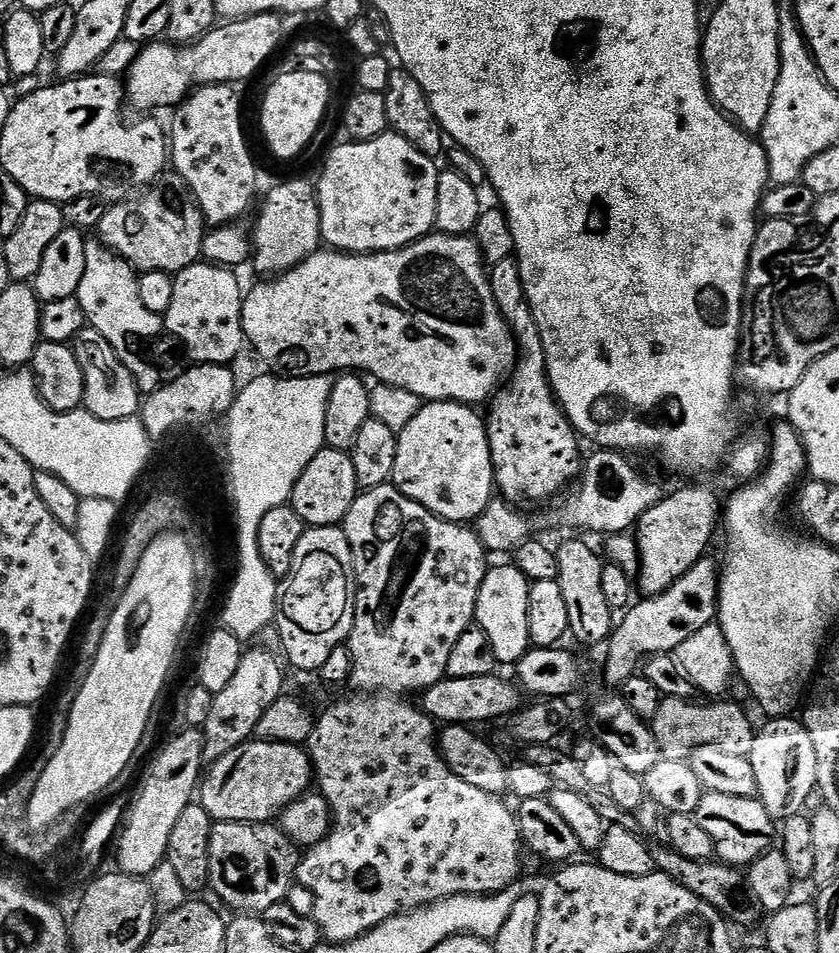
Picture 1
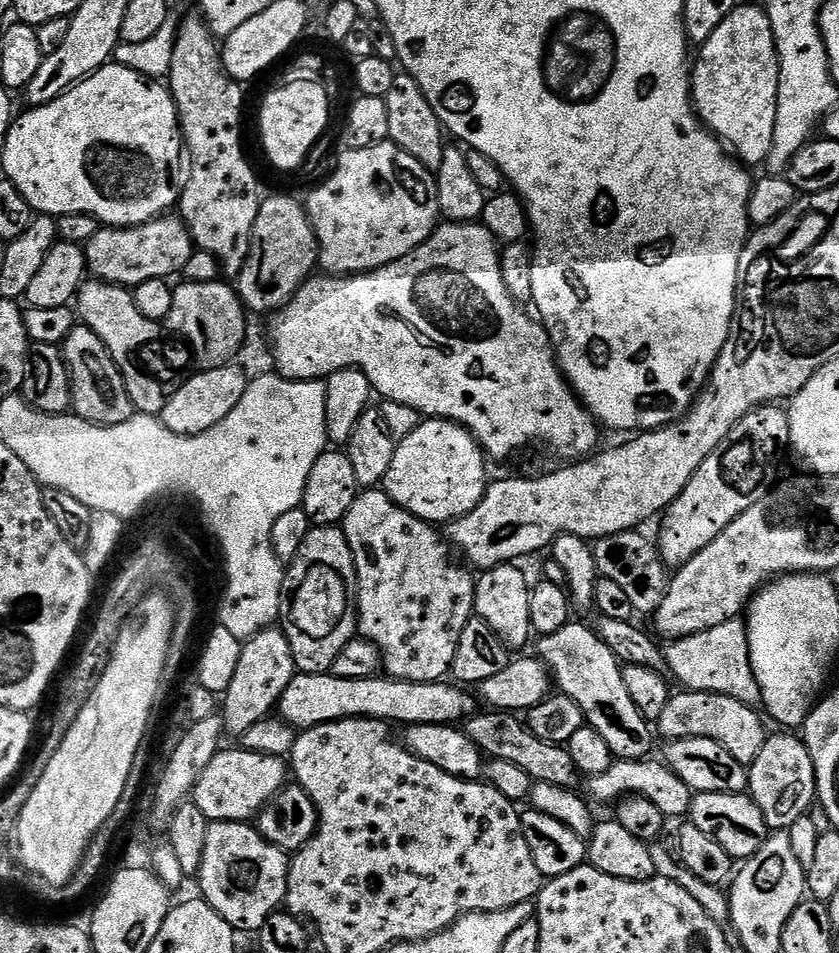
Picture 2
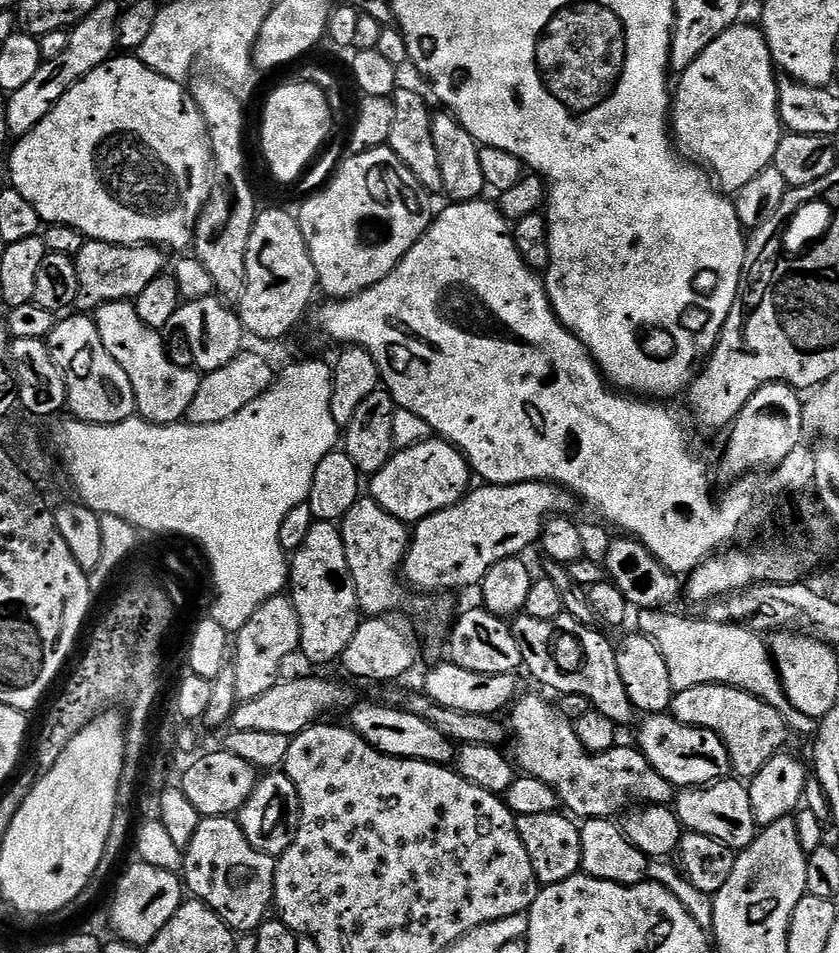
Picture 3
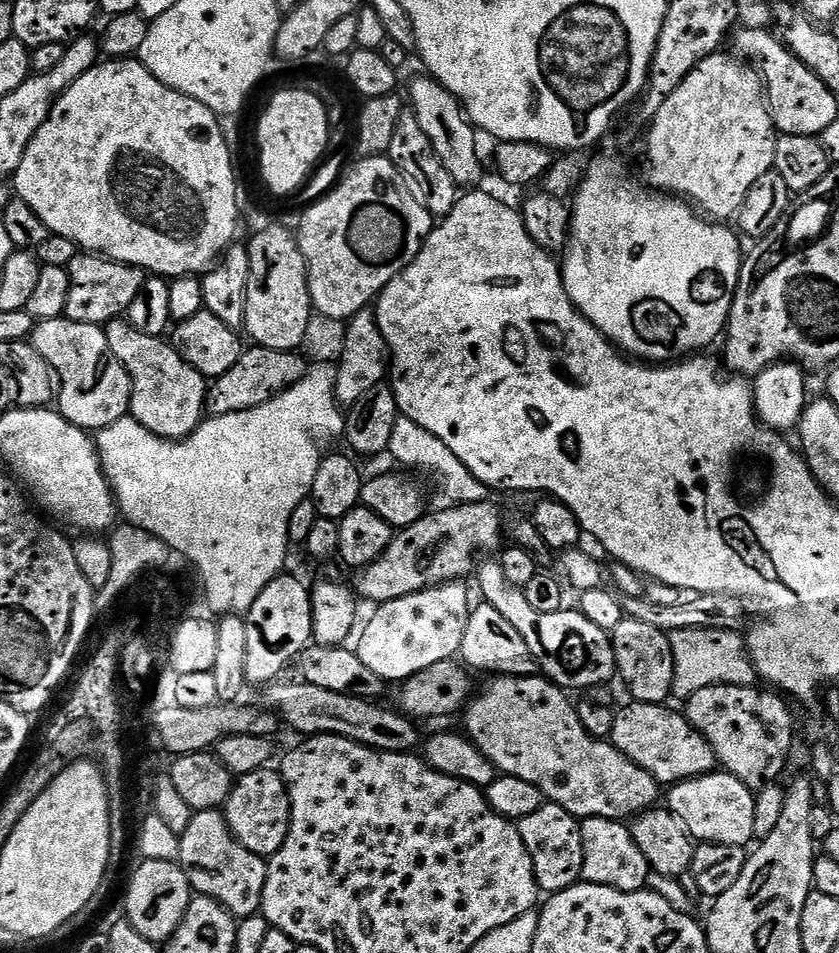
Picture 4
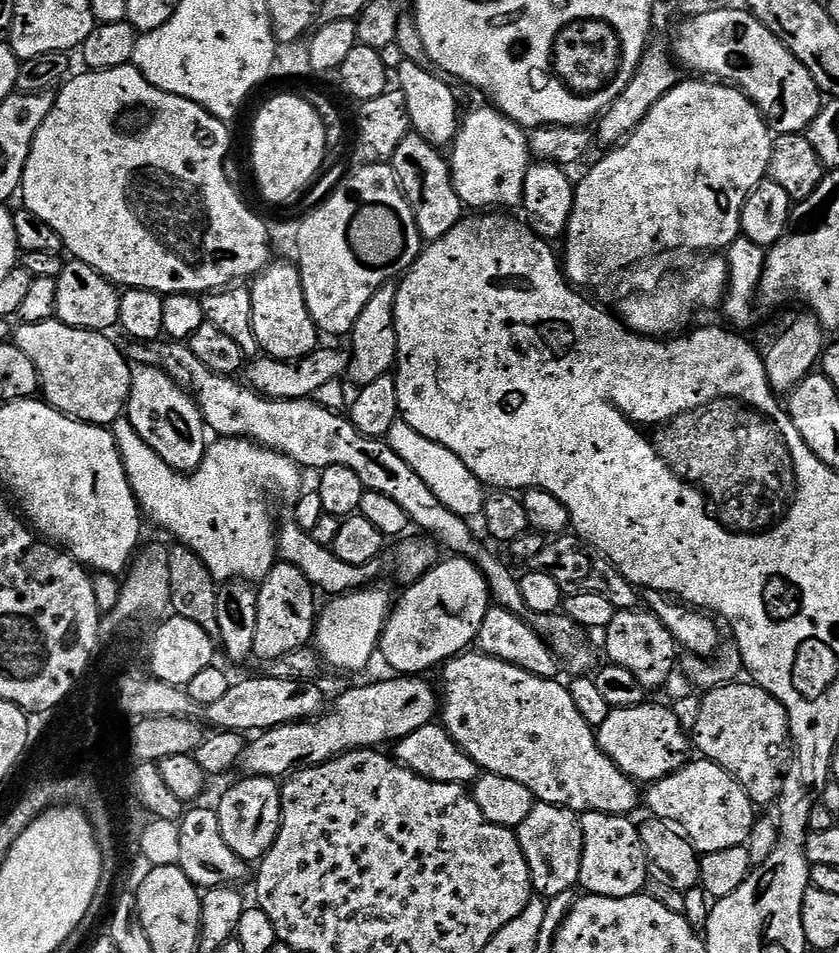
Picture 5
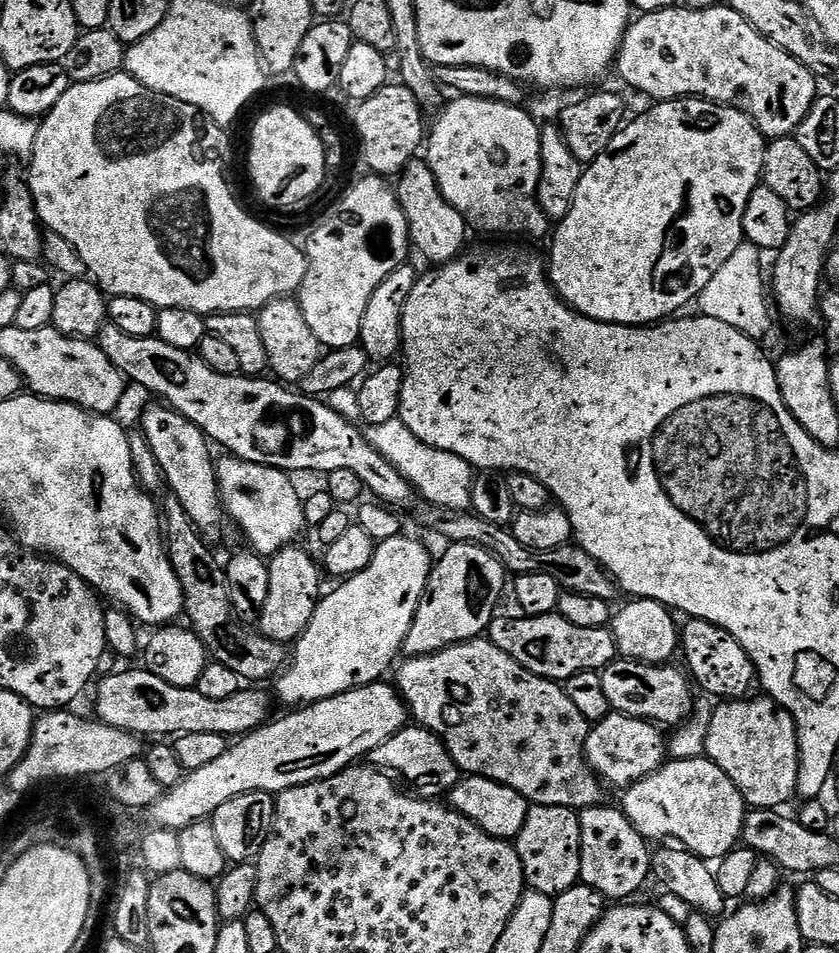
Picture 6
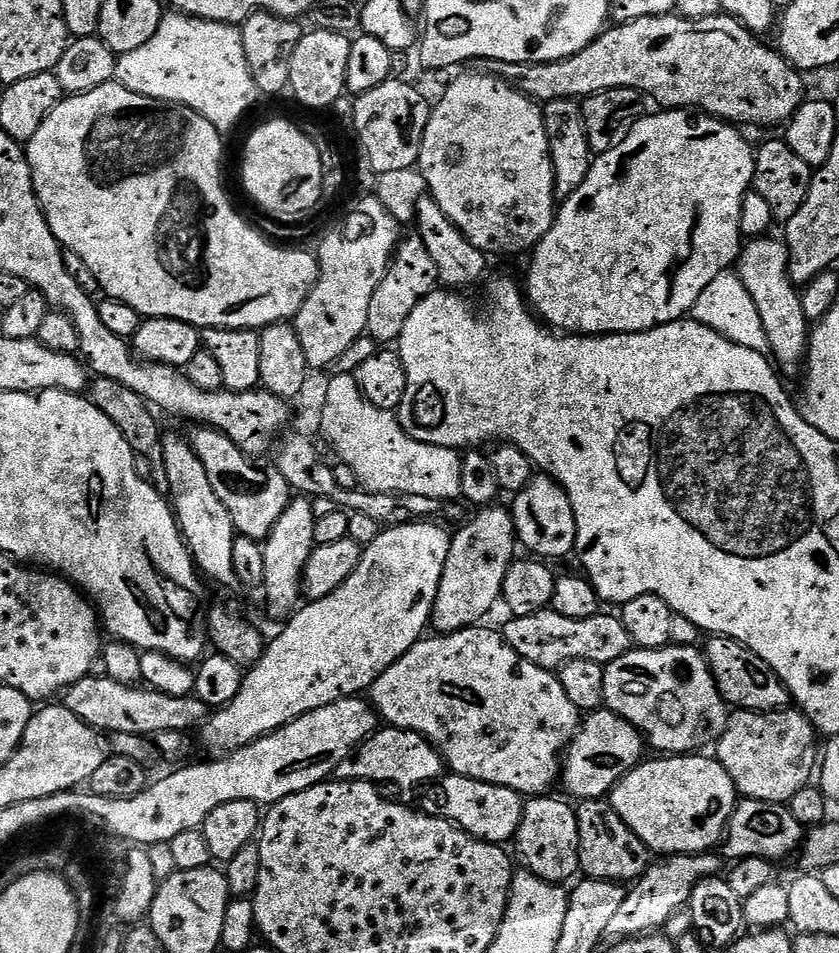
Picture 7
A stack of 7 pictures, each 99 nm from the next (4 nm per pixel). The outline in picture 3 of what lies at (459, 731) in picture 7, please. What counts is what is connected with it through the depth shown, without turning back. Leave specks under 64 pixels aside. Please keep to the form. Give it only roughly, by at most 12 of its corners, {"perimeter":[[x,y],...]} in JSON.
{"perimeter":[[555,703],[511,705],[514,764],[573,817],[671,805],[640,753],[588,752]]}

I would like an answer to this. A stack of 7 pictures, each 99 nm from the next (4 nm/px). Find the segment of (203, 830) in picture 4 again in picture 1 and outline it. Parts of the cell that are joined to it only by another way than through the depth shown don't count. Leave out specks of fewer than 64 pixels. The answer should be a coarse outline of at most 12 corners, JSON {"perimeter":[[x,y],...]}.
{"perimeter":[[213,823],[211,891],[285,903],[298,848],[275,823]]}

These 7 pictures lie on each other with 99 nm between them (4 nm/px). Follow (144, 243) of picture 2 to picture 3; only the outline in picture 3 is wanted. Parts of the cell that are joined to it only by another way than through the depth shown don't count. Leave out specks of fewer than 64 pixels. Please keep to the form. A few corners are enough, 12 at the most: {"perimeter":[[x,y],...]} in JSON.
{"perimeter":[[85,239],[75,307],[135,301],[165,249]]}

